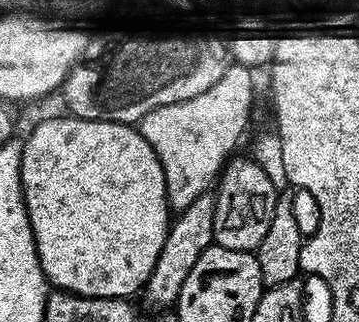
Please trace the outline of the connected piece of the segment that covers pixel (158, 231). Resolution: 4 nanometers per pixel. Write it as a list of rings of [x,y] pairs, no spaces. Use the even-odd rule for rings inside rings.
[[[74,117],[66,118],[47,119],[32,129],[31,136],[28,139],[22,140],[21,181],[23,182],[23,200],[29,213],[29,221],[41,261],[41,269],[45,273],[48,284],[60,291],[72,291],[75,295],[97,297],[98,299],[131,297],[134,291],[142,292],[144,290],[149,273],[153,273],[153,265],[157,265],[157,253],[161,253],[161,245],[165,245],[165,237],[167,236],[169,208],[167,190],[165,189],[165,173],[161,169],[161,161],[157,161],[157,153],[151,148],[149,141],[145,141],[145,137],[132,124],[76,119]]]

